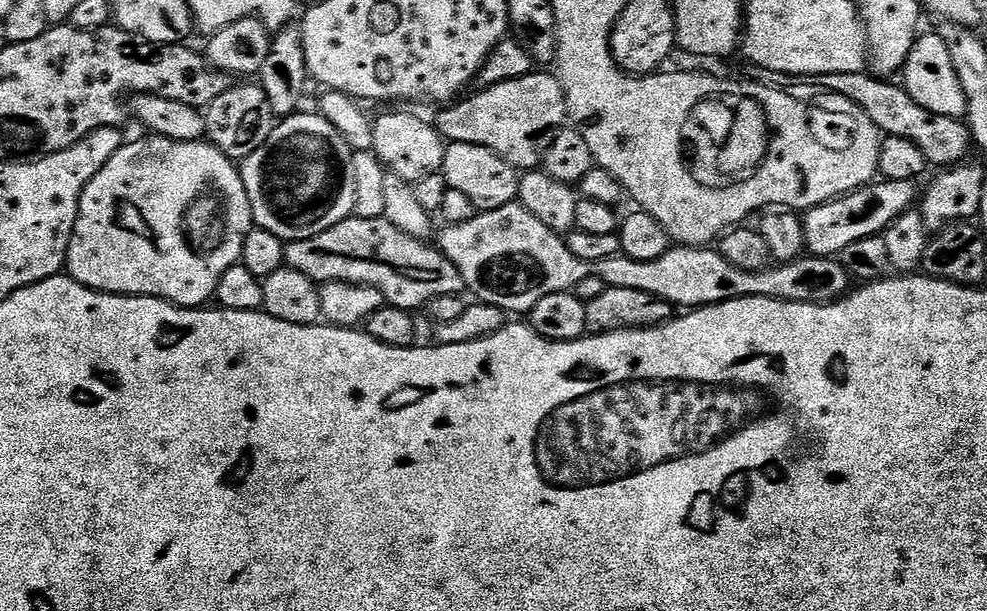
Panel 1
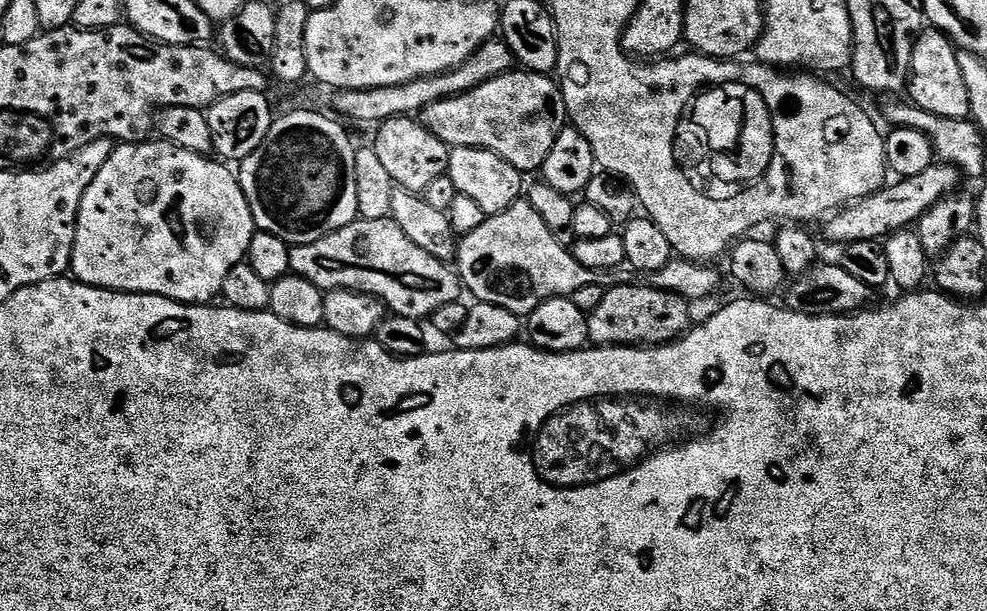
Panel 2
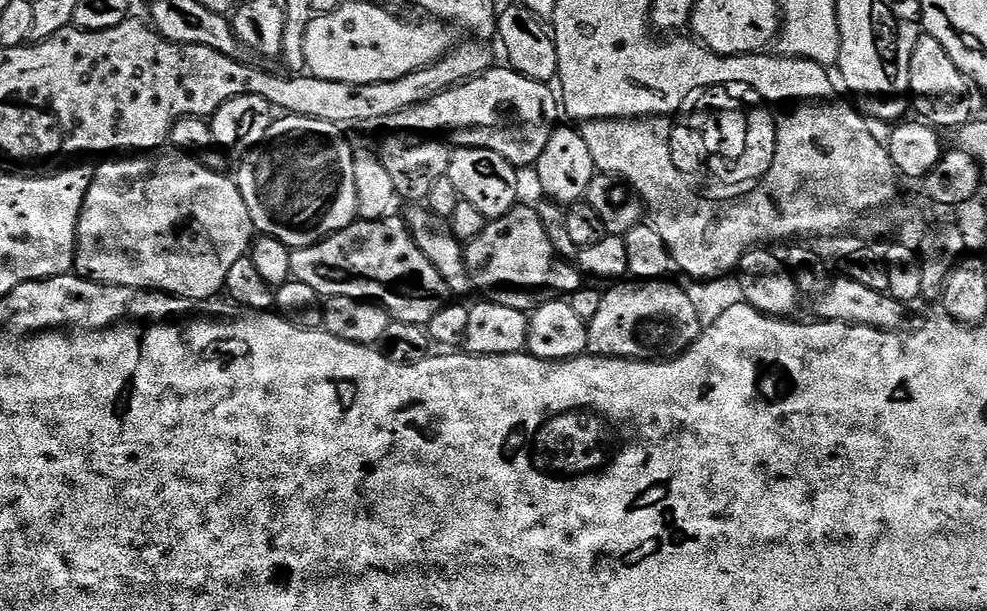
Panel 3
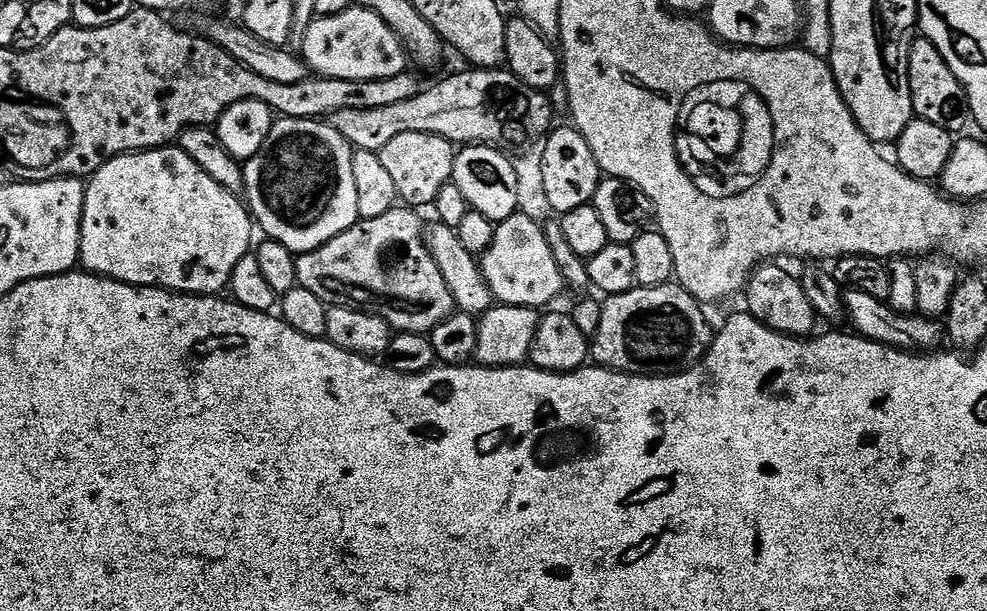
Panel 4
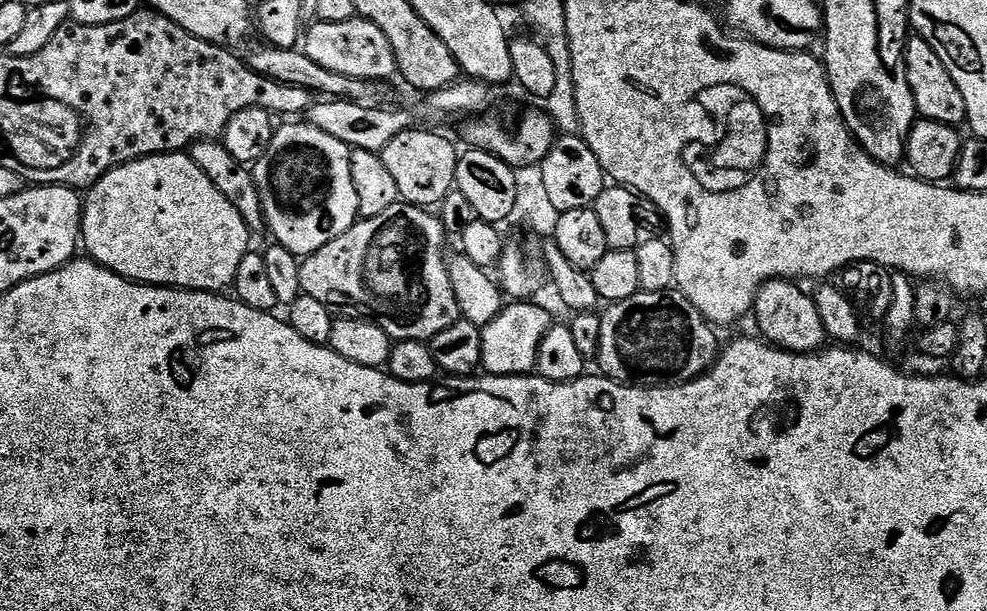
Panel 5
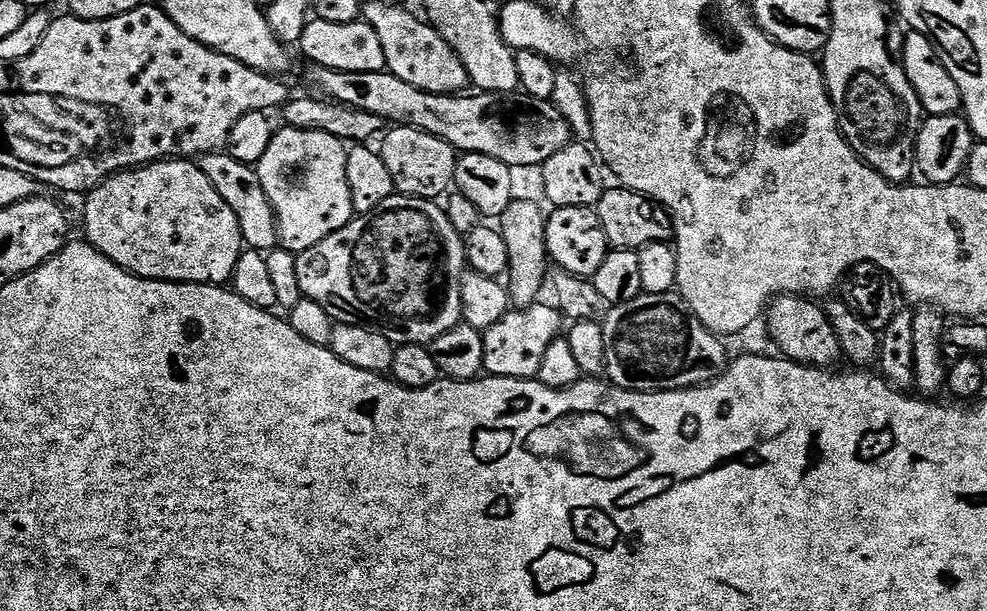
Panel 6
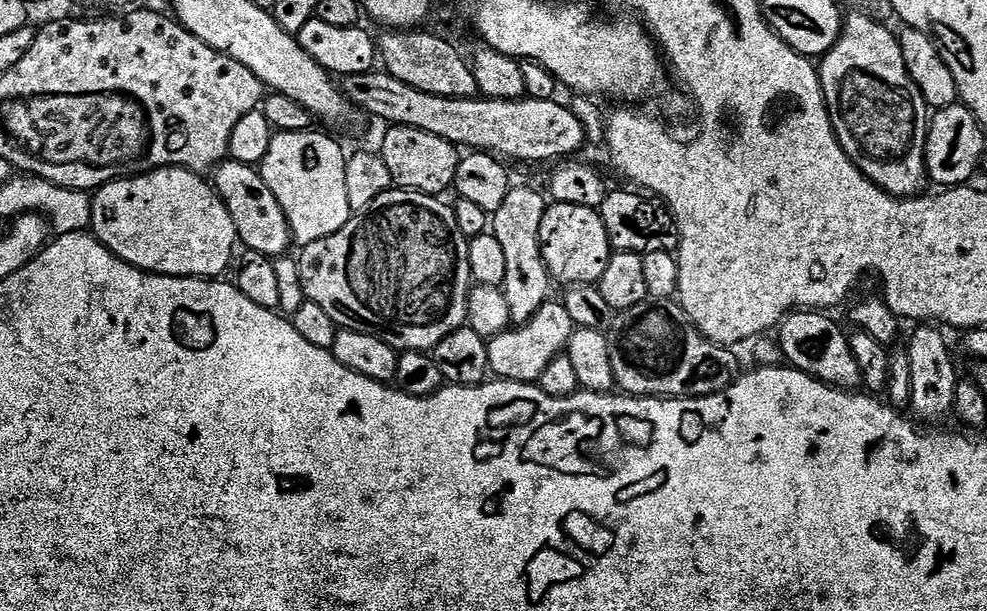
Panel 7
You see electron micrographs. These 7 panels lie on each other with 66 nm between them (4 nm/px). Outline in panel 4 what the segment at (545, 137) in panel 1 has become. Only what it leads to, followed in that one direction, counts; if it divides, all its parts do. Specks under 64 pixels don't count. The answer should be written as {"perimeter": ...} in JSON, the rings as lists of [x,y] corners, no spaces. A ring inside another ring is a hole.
{"perimeter":[[[473,67],[468,71],[472,72],[456,72],[429,88],[427,85],[406,102],[375,110],[338,110],[332,113],[330,123],[353,149],[379,153],[398,134],[438,134],[456,146],[505,146],[547,137],[554,124],[554,109],[545,93],[526,86],[507,70]]]}

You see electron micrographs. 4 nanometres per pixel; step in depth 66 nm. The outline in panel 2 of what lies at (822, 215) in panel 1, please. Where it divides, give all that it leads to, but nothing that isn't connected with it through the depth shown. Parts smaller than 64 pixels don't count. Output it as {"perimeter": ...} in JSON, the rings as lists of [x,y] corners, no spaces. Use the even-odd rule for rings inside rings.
{"perimeter":[[[933,162],[922,174],[905,176],[897,179],[897,184],[889,183],[874,194],[861,200],[853,200],[851,204],[831,213],[823,221],[824,236],[833,240],[836,246],[846,244],[862,244],[865,242],[880,242],[892,235],[911,229],[939,200],[953,195],[962,181],[960,169],[953,164]]]}

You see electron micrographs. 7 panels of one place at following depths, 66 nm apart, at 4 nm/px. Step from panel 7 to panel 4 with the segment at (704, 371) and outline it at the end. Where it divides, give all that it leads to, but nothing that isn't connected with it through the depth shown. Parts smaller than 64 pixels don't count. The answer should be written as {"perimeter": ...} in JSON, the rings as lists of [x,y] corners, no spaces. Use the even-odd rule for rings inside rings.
{"perimeter":[[[676,282],[654,286],[653,288],[637,286],[628,292],[607,297],[602,304],[602,322],[598,322],[598,330],[590,340],[591,359],[601,368],[610,368],[613,372],[629,372],[631,376],[674,376],[677,372],[685,372],[687,368],[693,368],[705,356],[714,339],[714,328],[708,325],[708,316],[700,308],[703,308],[701,301],[694,299],[685,288],[681,288]]]}

